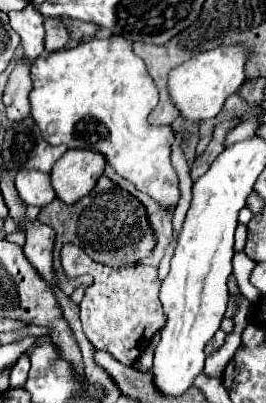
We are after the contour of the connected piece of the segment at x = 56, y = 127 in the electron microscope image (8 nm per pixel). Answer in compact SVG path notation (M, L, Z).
M121 36L93 38L77 48L51 52L33 62L31 78L31 118L45 142L97 150L107 156L117 174L153 196L161 206L177 204L179 180L171 166L173 130L147 122L159 94L143 60L133 54L131 42Z

